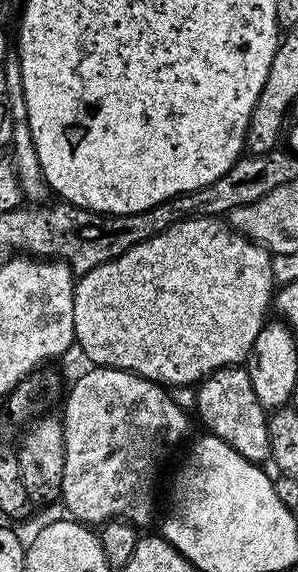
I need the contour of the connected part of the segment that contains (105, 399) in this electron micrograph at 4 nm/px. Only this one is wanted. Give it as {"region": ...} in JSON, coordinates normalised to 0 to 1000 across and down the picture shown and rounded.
{"region":[[[309,640],[292,645],[299,650],[282,650],[242,671],[242,680],[225,680],[221,691],[211,694],[208,708],[215,706],[215,727],[208,726],[208,740],[215,745],[215,771],[221,773],[221,822],[208,829],[208,881],[228,886],[225,900],[238,907],[285,920],[346,920],[366,909],[399,909],[406,906],[460,918],[480,920],[510,909],[510,881],[497,876],[497,867],[483,862],[483,832],[497,832],[537,809],[550,804],[550,795],[614,766],[631,755],[634,722],[617,719],[611,710],[597,710],[584,703],[574,684],[554,673],[523,671],[510,664],[477,661],[446,650],[426,650],[406,643],[342,643]]]}

